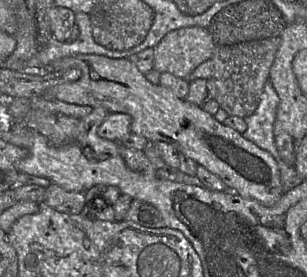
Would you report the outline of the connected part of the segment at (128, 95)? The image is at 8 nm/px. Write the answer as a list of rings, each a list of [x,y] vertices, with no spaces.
[[[79,54],[65,57],[55,62],[49,69],[33,69],[34,71],[65,71],[69,68],[78,68],[82,71],[81,77],[72,82],[56,85],[47,91],[47,96],[63,102],[88,105],[93,108],[103,107],[110,113],[125,113],[131,119],[131,133],[143,136],[149,142],[167,142],[173,145],[178,153],[191,158],[198,165],[217,175],[227,188],[244,198],[256,200],[263,205],[275,204],[283,195],[280,171],[274,157],[266,150],[258,147],[252,141],[243,137],[237,130],[217,121],[213,115],[204,111],[201,106],[180,99],[167,87],[152,84],[139,71],[129,58],[109,58],[98,54]]]

